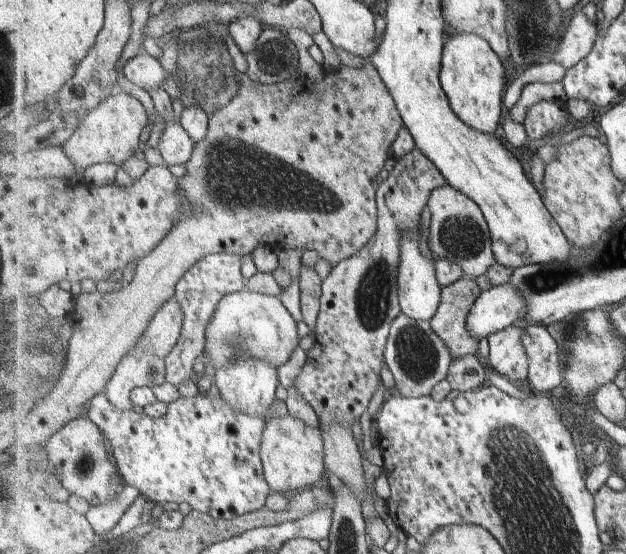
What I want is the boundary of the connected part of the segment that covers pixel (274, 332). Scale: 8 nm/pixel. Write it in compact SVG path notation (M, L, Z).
M244 288L242 291L227 294L217 305L213 319L208 324L209 342L205 343L205 354L209 357L210 370L217 370L223 367L224 361L230 361L233 354L238 357L249 357L254 360L261 360L273 365L274 368L280 368L285 365L293 355L295 348L300 344L300 334L298 334L298 324L280 300L279 295L268 295L250 291Z

